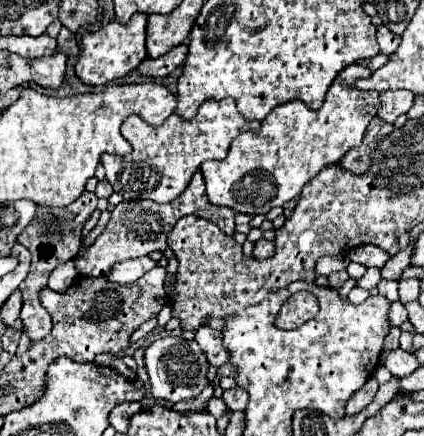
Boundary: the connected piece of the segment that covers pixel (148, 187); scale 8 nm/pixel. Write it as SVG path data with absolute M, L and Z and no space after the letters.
M230 97L222 101L214 99L204 101L194 119L182 119L180 115L172 113L158 127L152 127L144 123L138 115L132 115L120 127L122 137L132 145L132 153L126 157L102 155L102 165L106 169L108 183L126 201L150 199L156 203L168 203L174 201L188 187L194 171L200 167L202 161L224 159L236 135L240 135L242 131L258 131L258 129L260 123L246 121Z

